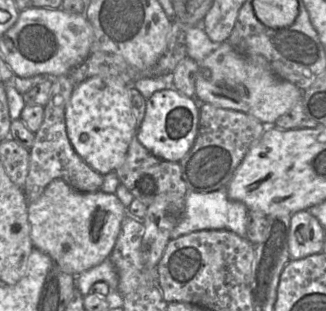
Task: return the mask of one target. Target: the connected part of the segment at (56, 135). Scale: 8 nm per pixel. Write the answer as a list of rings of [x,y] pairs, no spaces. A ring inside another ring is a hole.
[[[64,74],[53,78],[52,89],[48,103],[44,106],[43,122],[34,133],[33,145],[29,149],[29,170],[26,178],[23,192],[28,202],[37,200],[45,190],[45,188],[55,179],[62,179],[74,189],[80,192],[95,192],[100,190],[103,184],[103,175],[91,168],[74,150],[66,131],[65,109],[66,105],[75,88],[69,74]]]

